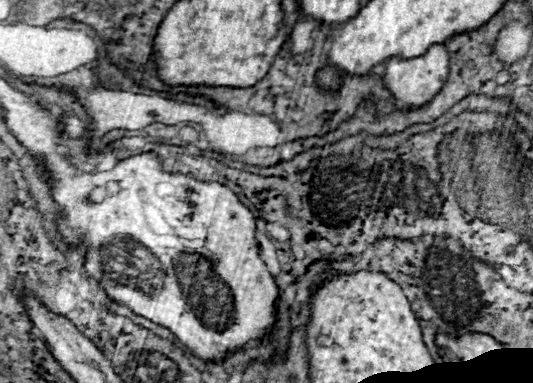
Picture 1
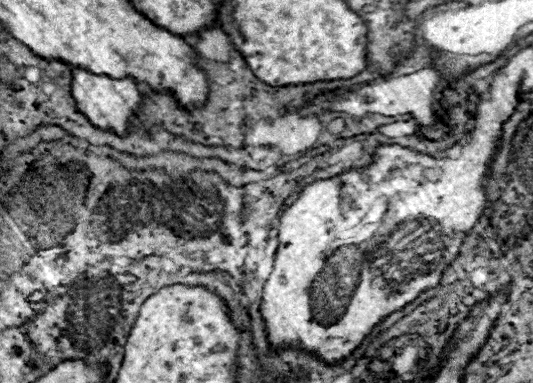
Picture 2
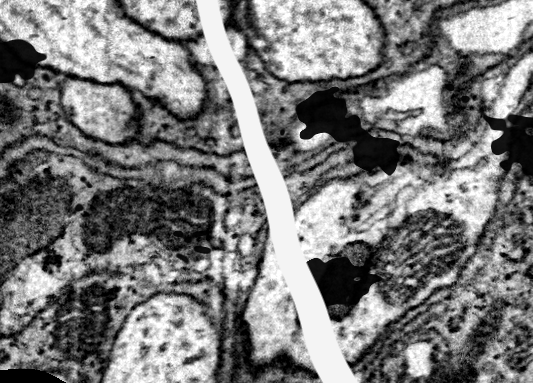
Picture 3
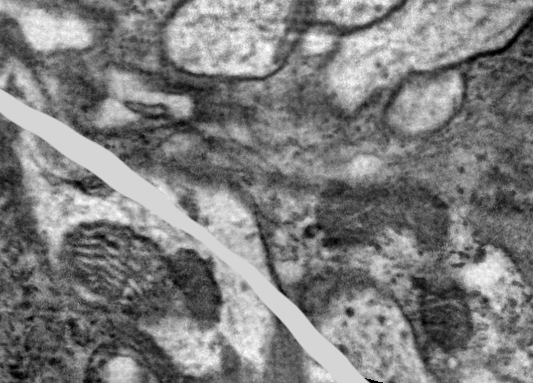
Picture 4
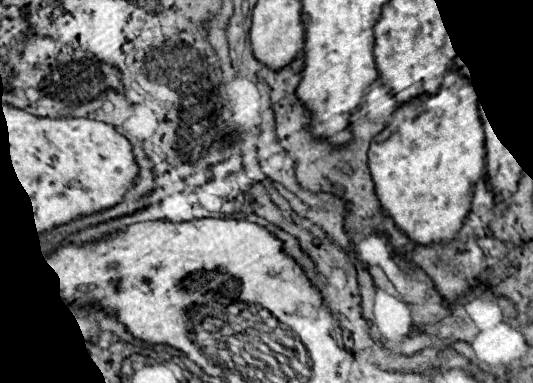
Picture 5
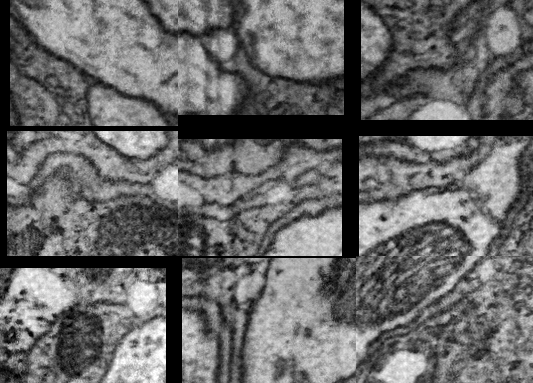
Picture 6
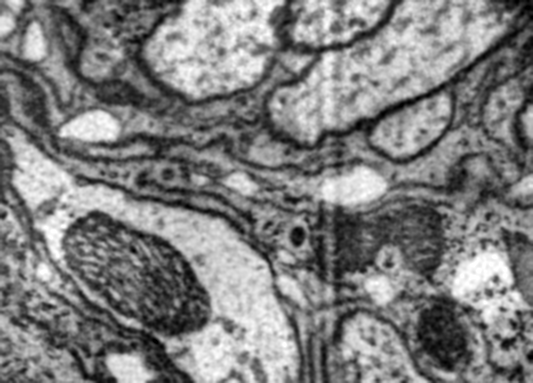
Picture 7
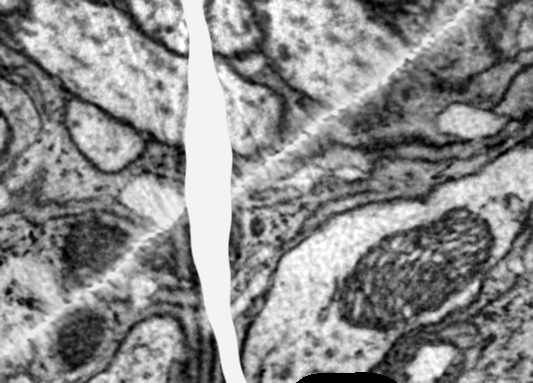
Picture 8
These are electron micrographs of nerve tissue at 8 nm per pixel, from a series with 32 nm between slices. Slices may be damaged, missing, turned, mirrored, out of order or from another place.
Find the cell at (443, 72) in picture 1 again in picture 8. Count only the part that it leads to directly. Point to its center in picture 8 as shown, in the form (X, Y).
(111, 147)

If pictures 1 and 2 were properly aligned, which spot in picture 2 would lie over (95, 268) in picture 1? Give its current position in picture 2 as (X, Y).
(444, 249)

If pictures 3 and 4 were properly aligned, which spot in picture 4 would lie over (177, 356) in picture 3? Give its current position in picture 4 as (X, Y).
(350, 344)

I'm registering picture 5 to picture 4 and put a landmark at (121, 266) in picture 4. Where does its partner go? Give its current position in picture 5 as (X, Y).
(257, 345)

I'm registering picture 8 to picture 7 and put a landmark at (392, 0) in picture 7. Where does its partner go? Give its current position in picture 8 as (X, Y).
(125, 6)

